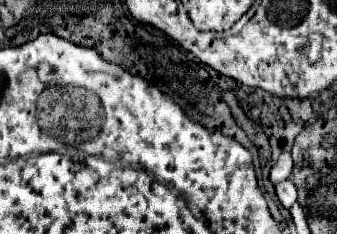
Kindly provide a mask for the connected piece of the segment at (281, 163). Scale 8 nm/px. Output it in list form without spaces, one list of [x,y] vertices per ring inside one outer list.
[[[283,152],[283,154],[277,158],[277,162],[273,164],[273,168],[271,168],[271,182],[277,184],[277,182],[281,182],[281,180],[287,180],[289,174],[291,174],[291,170],[293,170],[291,154],[289,154],[289,152]]]

